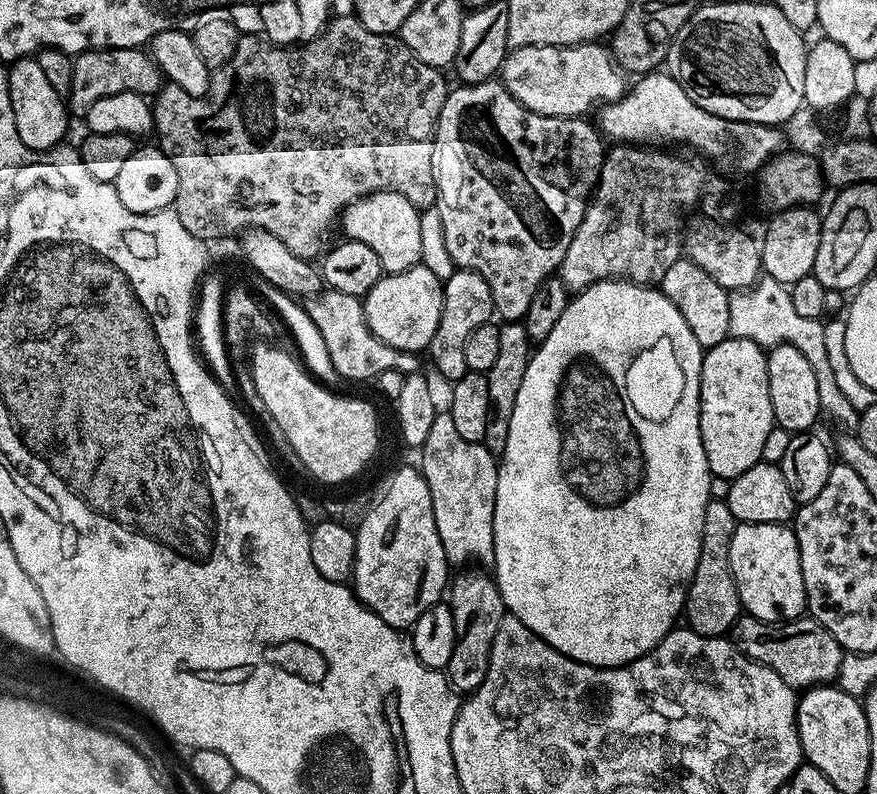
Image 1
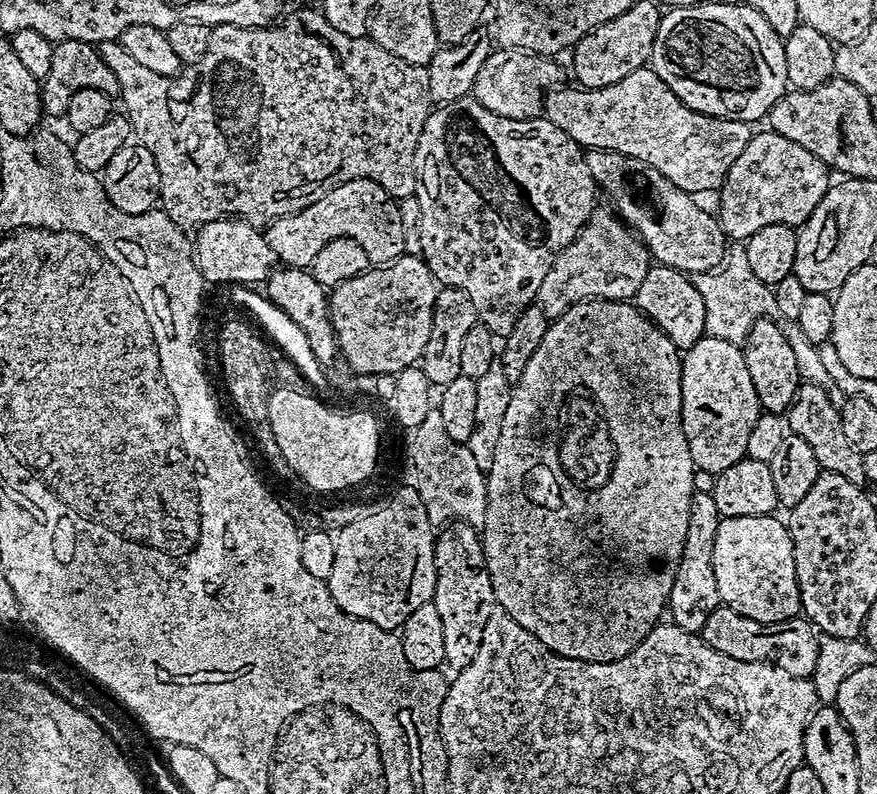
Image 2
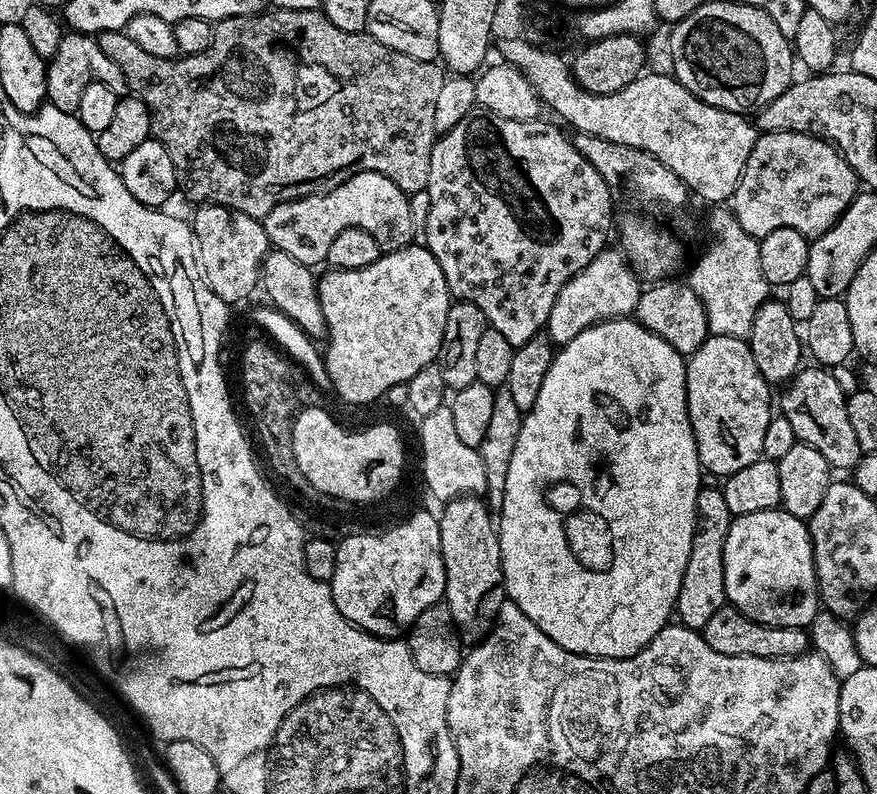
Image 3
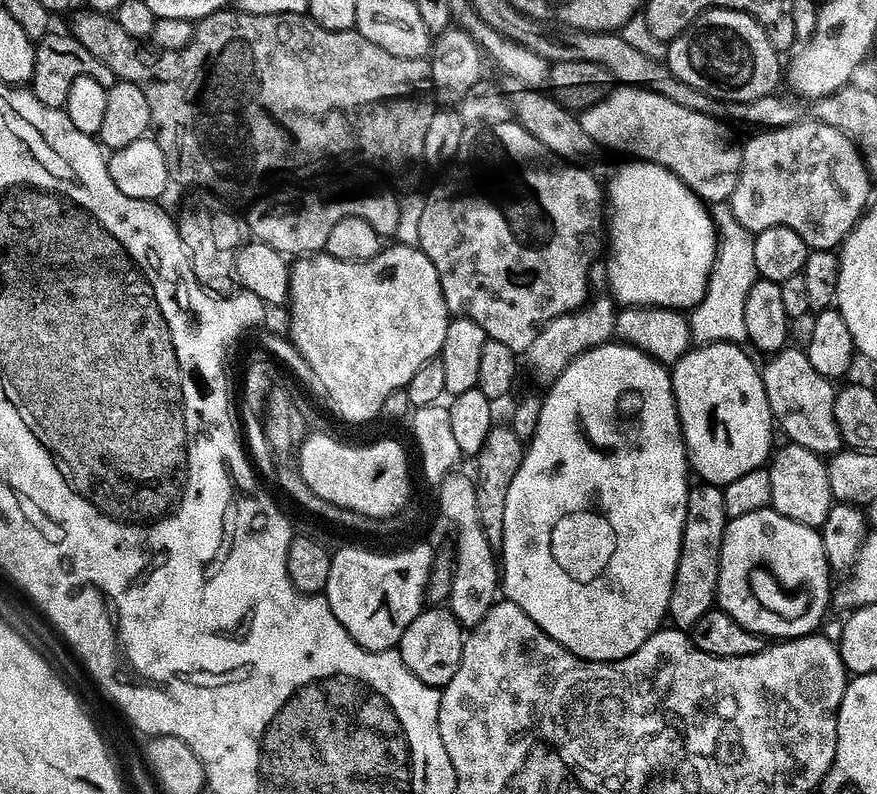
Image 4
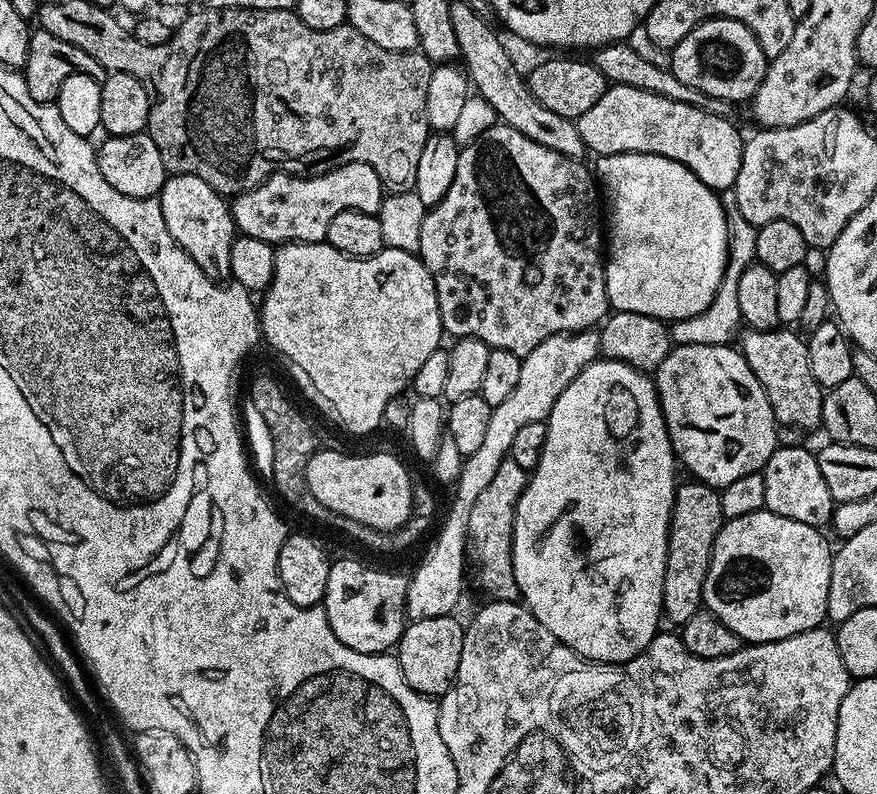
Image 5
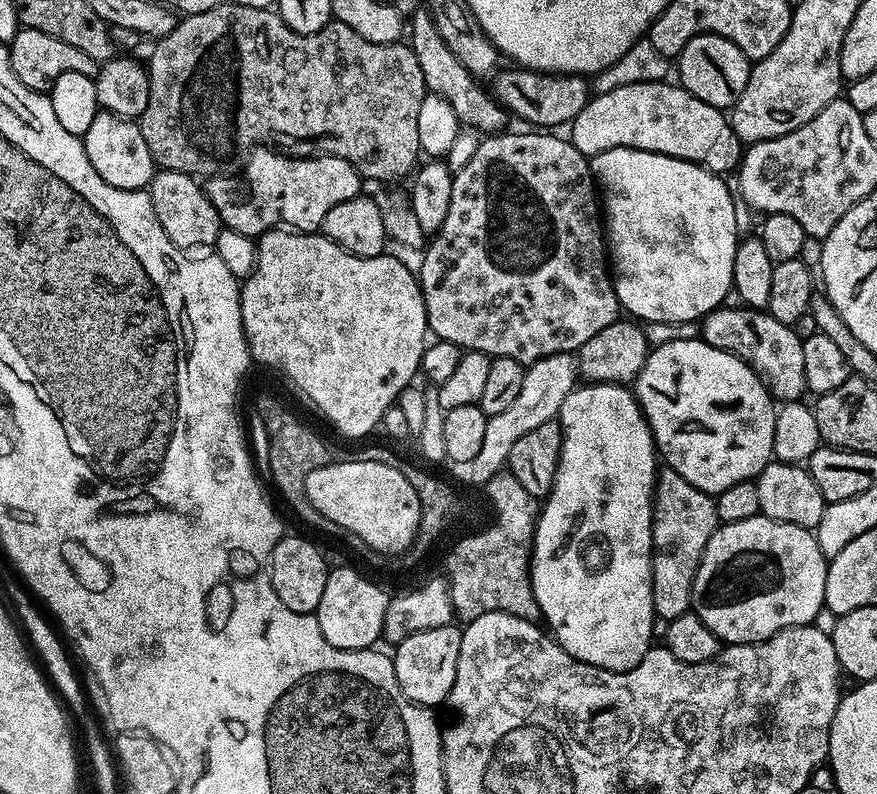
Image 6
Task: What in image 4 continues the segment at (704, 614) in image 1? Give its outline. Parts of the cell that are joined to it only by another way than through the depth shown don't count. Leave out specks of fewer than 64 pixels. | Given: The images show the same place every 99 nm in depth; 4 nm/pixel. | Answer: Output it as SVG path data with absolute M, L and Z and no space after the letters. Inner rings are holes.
M700 482L697 485L697 488L695 485L688 493L678 566L668 603L667 619L681 630L691 630L694 622L698 622L702 614L713 611L716 604L718 566L726 523L723 491L714 484Z

